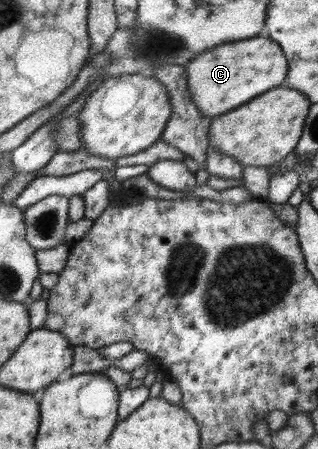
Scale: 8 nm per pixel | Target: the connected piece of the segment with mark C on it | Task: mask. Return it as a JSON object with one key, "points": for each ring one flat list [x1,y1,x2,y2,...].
{"points":[[247,38,213,46,211,50,207,50,207,54,199,54,195,62,187,62,185,76,191,102,210,120,250,101,257,94,263,94,265,90,282,84,281,80,286,75,285,64,287,60,282,50,270,38]]}

